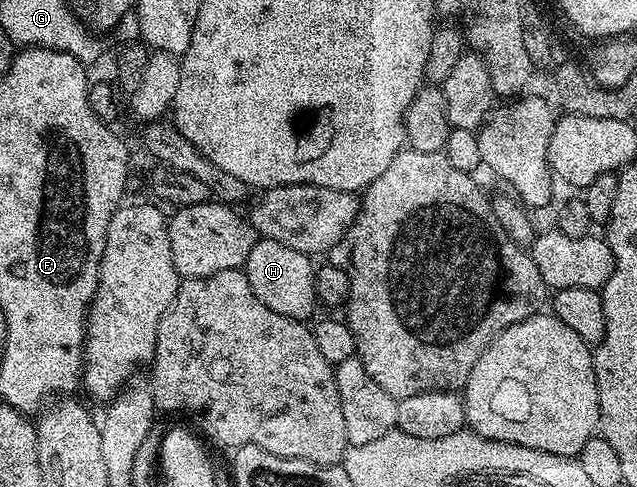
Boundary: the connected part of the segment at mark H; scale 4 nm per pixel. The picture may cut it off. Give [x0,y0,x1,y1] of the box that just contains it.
[244,238,316,322]

